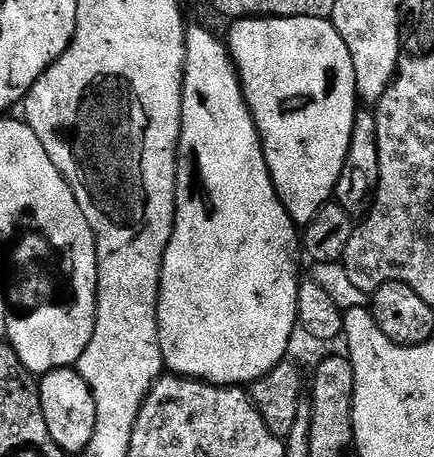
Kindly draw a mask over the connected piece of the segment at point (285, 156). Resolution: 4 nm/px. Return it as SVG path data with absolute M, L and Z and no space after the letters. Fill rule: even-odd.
M238 18L232 23L227 37L229 54L233 58L233 65L237 67L237 75L241 78L241 88L245 92L245 99L249 105L249 111L261 133L261 140L265 148L265 159L271 180L275 184L275 192L283 204L283 208L293 217L298 227L305 227L323 208L326 202L334 197L337 189L337 181L343 172L345 162L349 159L349 146L353 142L353 130L357 127L359 113L359 95L357 93L357 77L355 76L355 64L347 44L343 44L343 36L327 18Z

